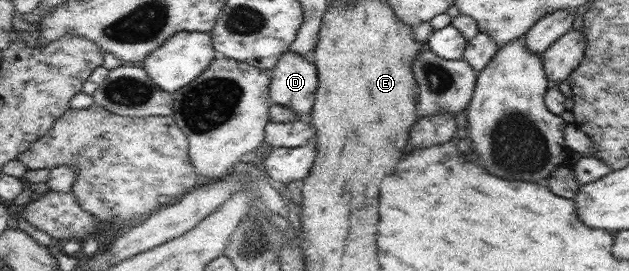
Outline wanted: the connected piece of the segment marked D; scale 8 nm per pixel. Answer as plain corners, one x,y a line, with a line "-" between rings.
287,50
272,70
270,78
270,96
273,103
287,106
296,111
300,117
309,118
314,106
316,89
318,86
318,71
313,60
299,55
297,52

